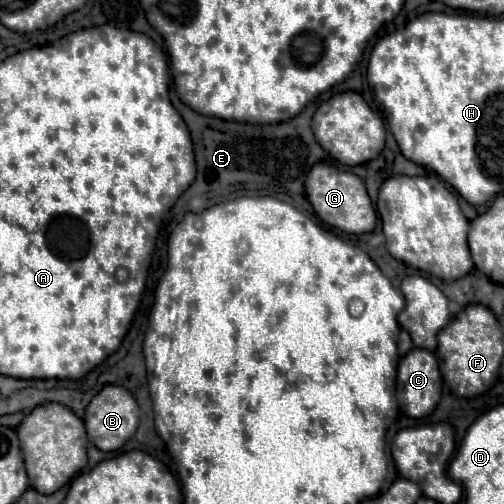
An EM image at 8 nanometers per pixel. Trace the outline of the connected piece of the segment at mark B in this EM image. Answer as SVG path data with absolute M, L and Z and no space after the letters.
M106 384L88 404L86 408L86 416L84 416L84 424L88 430L88 438L92 444L96 444L96 448L104 450L104 452L112 452L118 450L134 432L138 426L138 404L134 400L134 396L122 388L122 386L112 386Z

